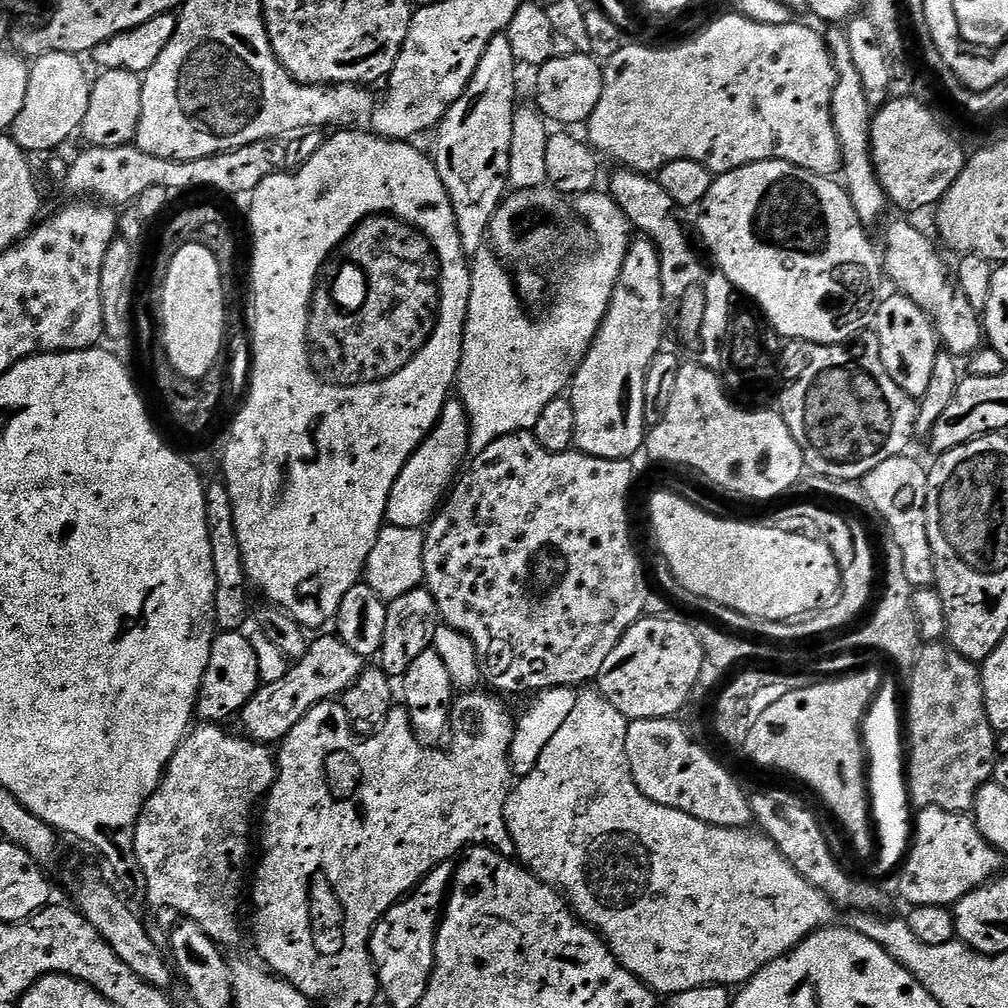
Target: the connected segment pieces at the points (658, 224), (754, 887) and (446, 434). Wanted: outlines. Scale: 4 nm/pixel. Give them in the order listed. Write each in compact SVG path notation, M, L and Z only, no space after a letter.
M623 166L615 169L617 172L613 174L612 181L609 182L608 188L610 191L610 199L620 207L622 214L626 214L629 223L636 229L641 231L655 246L656 252L659 254L659 269L662 271L662 288L666 298L671 295L676 295L680 292L680 288L689 288L691 283L690 275L692 267L689 262L692 259L691 247L689 244L689 233L685 231L681 222L676 218L676 214L680 212L679 205L674 202L670 194L663 190L660 182L647 173L635 172L630 168Z
M545 688L535 697L528 708L528 716L516 720L516 733L512 739L512 749L508 760L512 763L513 773L519 777L518 783L508 794L508 804L504 807L504 817L508 823L508 832L516 847L519 863L537 876L543 884L556 889L570 905L579 919L589 928L600 933L605 944L614 954L614 958L630 974L634 974L653 992L671 998L679 992L707 988L709 986L743 986L758 970L762 970L779 956L784 956L792 948L797 948L811 932L829 927L838 915L838 909L830 897L822 894L774 846L774 842L756 830L748 828L723 828L702 822L682 810L658 806L650 802L632 777L632 771L626 758L626 730L630 723L622 713L596 690L584 690L578 695L575 688Z
M449 399L441 410L439 420L406 462L390 490L384 515L391 527L423 529L431 521L465 463L469 435L464 405L459 399Z

